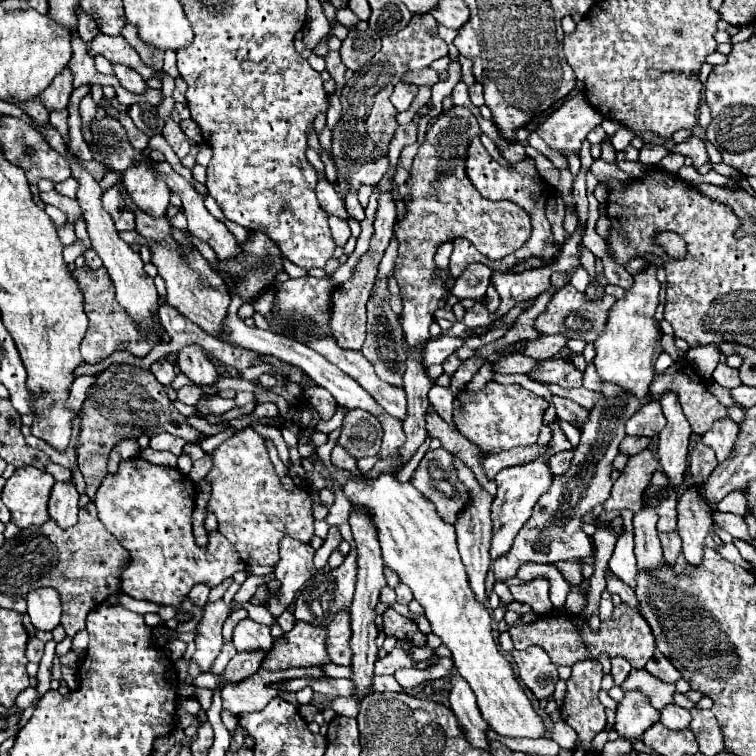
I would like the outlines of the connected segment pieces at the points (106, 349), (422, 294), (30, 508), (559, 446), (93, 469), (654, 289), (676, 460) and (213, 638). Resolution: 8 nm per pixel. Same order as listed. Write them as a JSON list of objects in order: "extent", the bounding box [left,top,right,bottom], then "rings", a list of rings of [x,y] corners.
[{"extent":[73,266,159,364],"rings":[[[85,266],[85,268],[77,268],[73,272],[73,276],[77,278],[79,288],[83,290],[83,296],[85,296],[83,308],[85,308],[85,314],[89,318],[89,328],[87,328],[87,334],[81,342],[81,354],[83,354],[87,364],[103,362],[121,346],[137,358],[145,358],[157,346],[159,338],[151,340],[151,336],[147,336],[145,340],[139,340],[143,336],[137,334],[139,328],[135,328],[135,320],[131,320],[131,316],[127,316],[127,312],[123,312],[123,308],[119,308],[119,302],[115,300],[115,288],[113,288],[111,278],[107,276],[105,268],[91,270]]]},{"extent":[393,106,531,346],"rings":[[[453,106],[451,110],[441,112],[429,126],[407,178],[409,198],[403,198],[407,212],[403,220],[393,226],[395,240],[399,244],[393,278],[401,290],[401,326],[411,346],[423,344],[431,338],[429,326],[433,322],[433,314],[445,306],[443,300],[449,296],[449,290],[437,274],[439,268],[433,260],[437,248],[443,242],[465,238],[473,242],[477,250],[490,260],[499,260],[515,252],[531,236],[531,222],[523,208],[507,200],[485,200],[467,180],[467,144],[475,136],[481,136],[481,128],[469,108]]]},{"extent":[1,468,55,528],"rings":[[[17,468],[1,492],[3,504],[11,510],[11,522],[19,528],[43,526],[49,520],[47,500],[53,484],[55,478],[45,470]]]},{"extent":[491,422,571,560],"rings":[[[553,422],[551,424],[551,430],[553,430],[553,438],[551,438],[551,452],[533,462],[533,464],[525,464],[525,466],[513,466],[513,468],[503,468],[503,472],[499,472],[499,476],[495,476],[495,482],[497,482],[497,496],[491,504],[491,520],[493,520],[493,540],[491,540],[491,560],[497,560],[499,556],[505,556],[509,550],[511,550],[511,544],[519,532],[519,528],[531,518],[531,510],[533,506],[537,504],[539,496],[543,492],[547,492],[547,488],[551,486],[551,472],[545,464],[545,460],[555,454],[555,452],[561,452],[561,450],[569,450],[571,444],[567,442],[567,436],[561,432],[559,424]]]},{"extent":[77,364,199,500],"rings":[[[129,364],[117,370],[105,370],[99,374],[97,382],[89,388],[87,400],[83,402],[81,412],[81,446],[77,448],[77,466],[85,478],[85,494],[93,500],[97,488],[101,486],[103,478],[107,476],[107,456],[115,442],[127,436],[141,436],[141,434],[159,434],[169,432],[183,438],[189,444],[195,444],[199,432],[187,424],[187,418],[179,414],[165,392],[165,386],[157,382],[157,378],[143,368],[131,368]]]},{"extent":[595,266,663,398],"rings":[[[649,266],[633,276],[633,286],[625,290],[625,296],[615,302],[607,316],[605,330],[595,340],[595,366],[599,378],[605,382],[619,384],[631,390],[637,398],[645,398],[649,392],[649,384],[653,380],[653,366],[657,356],[663,352],[661,348],[661,330],[659,322],[655,320],[659,296],[659,280],[657,280],[657,266]]]},{"extent":[657,392,691,486],"rings":[[[665,392],[659,398],[659,404],[667,418],[667,426],[659,434],[657,456],[659,456],[661,470],[665,472],[665,476],[669,476],[669,482],[679,486],[685,478],[687,452],[689,452],[687,446],[689,446],[691,428],[681,410],[681,404],[675,392]]]},{"extent":[193,600,229,672],"rings":[[[215,600],[203,606],[203,616],[197,622],[197,636],[195,636],[195,654],[193,660],[199,664],[201,672],[207,672],[221,652],[223,646],[223,636],[221,636],[221,626],[229,616],[229,606],[225,600]]]}]

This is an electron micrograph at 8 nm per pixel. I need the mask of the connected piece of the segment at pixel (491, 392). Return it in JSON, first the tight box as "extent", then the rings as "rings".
{"extent":[453,382,549,452],"rings":[[[489,382],[479,392],[459,392],[453,404],[453,422],[465,438],[479,444],[483,452],[503,452],[517,446],[531,446],[537,442],[543,414],[549,408],[549,402],[533,392],[525,390],[523,386],[501,386]]]}

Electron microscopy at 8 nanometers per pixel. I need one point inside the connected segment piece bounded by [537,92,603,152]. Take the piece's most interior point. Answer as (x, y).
(566, 128)

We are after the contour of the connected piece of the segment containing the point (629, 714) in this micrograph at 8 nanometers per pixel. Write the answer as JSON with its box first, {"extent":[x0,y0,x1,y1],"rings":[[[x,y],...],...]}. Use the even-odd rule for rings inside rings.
{"extent":[617,692,659,738],"rings":[[[625,692],[623,700],[617,704],[617,734],[621,738],[639,738],[655,722],[659,722],[659,710],[655,710],[641,692]]]}

